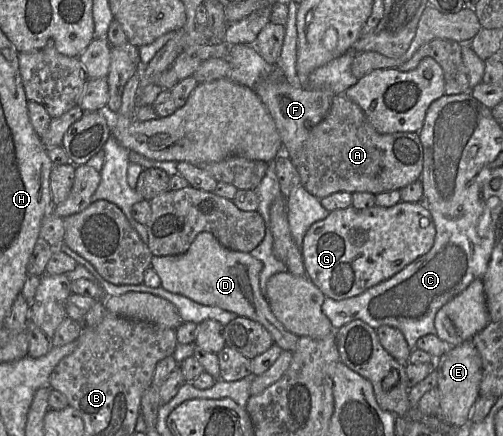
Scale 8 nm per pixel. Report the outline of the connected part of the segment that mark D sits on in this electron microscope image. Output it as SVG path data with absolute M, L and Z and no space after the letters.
M201 232L183 254L153 255L151 267L159 275L160 286L165 290L186 296L199 304L219 307L240 317L252 319L270 332L273 342L282 350L295 350L299 337L286 330L272 313L260 286L263 263L250 253L228 249L212 233Z

